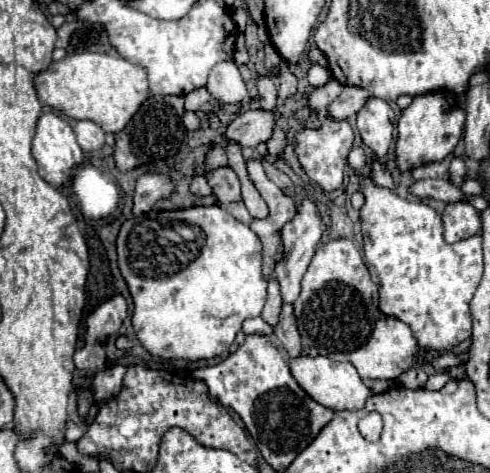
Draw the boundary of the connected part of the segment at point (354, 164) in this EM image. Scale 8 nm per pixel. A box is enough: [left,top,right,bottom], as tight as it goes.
[347,145,369,171]

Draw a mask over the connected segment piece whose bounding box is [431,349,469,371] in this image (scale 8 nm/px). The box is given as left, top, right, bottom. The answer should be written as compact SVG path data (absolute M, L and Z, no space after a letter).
M467 349L467 351L463 351L463 353L459 353L459 355L445 353L445 355L437 357L437 359L433 359L433 361L431 361L431 365L433 365L435 369L439 369L439 371L445 371L445 369L449 369L449 367L455 367L455 365L465 363L467 359L469 359L469 349Z

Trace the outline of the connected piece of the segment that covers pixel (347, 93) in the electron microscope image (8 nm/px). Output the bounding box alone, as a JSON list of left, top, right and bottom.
[329,87,371,119]

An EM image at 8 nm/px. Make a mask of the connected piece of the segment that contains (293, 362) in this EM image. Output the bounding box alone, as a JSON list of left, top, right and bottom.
[287,355,371,411]

